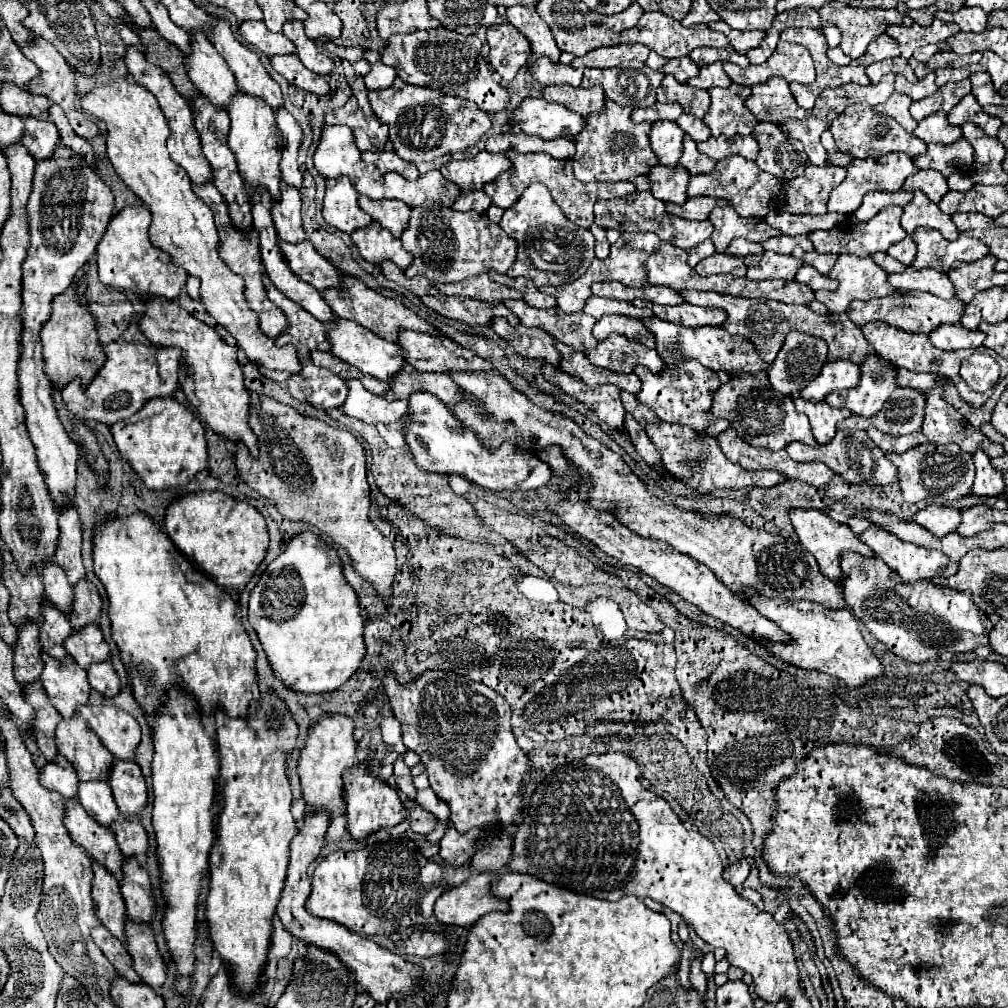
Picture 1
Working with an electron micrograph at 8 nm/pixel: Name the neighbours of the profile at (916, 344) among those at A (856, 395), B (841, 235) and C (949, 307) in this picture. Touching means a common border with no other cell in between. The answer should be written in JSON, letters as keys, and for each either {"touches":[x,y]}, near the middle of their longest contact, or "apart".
{"A":{"touches":[886,359]},"B":"apart","C":{"touches":[895,326]}}

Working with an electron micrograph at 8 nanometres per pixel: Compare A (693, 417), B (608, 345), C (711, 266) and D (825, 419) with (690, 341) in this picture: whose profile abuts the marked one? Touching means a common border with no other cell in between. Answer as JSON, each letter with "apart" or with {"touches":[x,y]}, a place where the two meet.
{"A":{"touches":[692,359]},"B":{"touches":[659,355]},"C":"apart","D":"apart"}

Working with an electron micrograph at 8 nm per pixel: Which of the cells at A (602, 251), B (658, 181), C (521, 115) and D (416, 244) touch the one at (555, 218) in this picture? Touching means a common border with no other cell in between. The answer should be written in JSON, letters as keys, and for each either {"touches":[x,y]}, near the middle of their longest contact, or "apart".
{"A":{"touches":[594,243]},"B":"apart","C":"apart","D":{"touches":[515,243]}}

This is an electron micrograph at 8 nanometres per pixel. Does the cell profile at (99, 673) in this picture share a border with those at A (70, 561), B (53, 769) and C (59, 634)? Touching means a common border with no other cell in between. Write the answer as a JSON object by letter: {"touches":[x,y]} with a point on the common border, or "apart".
{"A":"apart","B":"apart","C":"apart"}

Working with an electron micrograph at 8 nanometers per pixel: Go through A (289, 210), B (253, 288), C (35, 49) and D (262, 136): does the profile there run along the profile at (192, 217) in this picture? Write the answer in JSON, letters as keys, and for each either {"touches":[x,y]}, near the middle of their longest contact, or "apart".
{"A":"apart","B":{"touches":[224,260]},"C":{"touches":[83,109]},"D":"apart"}

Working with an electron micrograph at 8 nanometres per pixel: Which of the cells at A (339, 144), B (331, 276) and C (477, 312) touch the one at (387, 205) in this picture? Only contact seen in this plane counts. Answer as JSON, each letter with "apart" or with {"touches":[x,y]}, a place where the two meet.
{"A":{"touches":[369,197]},"B":"apart","C":"apart"}

